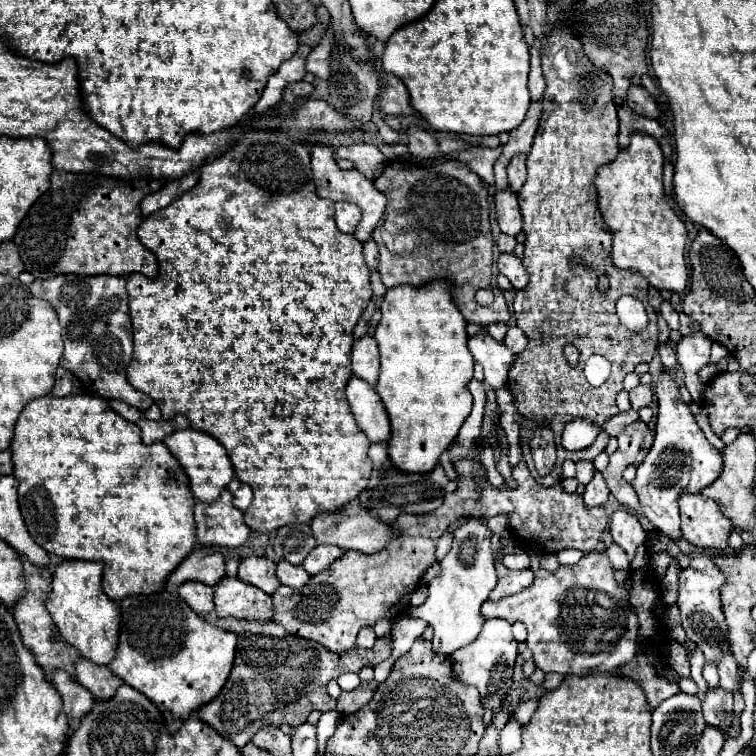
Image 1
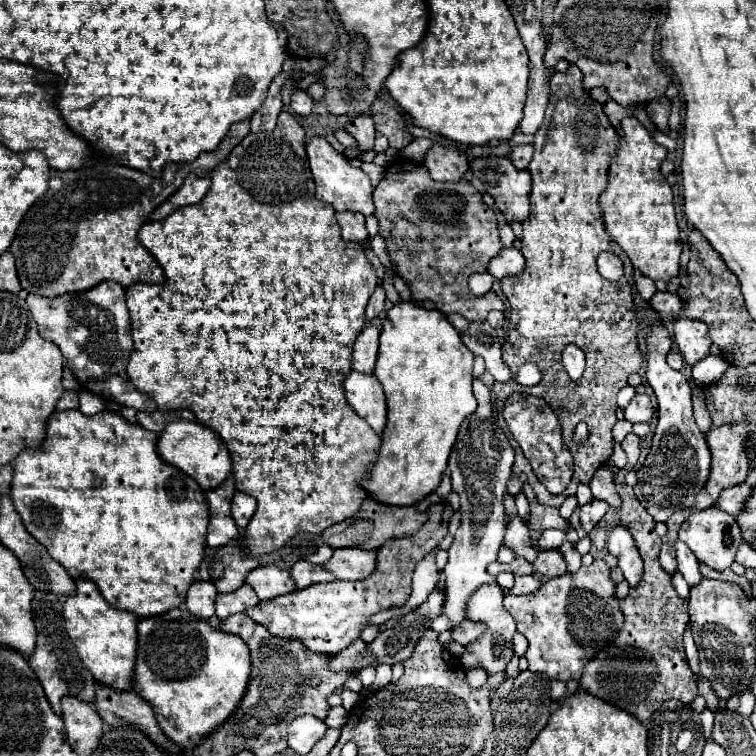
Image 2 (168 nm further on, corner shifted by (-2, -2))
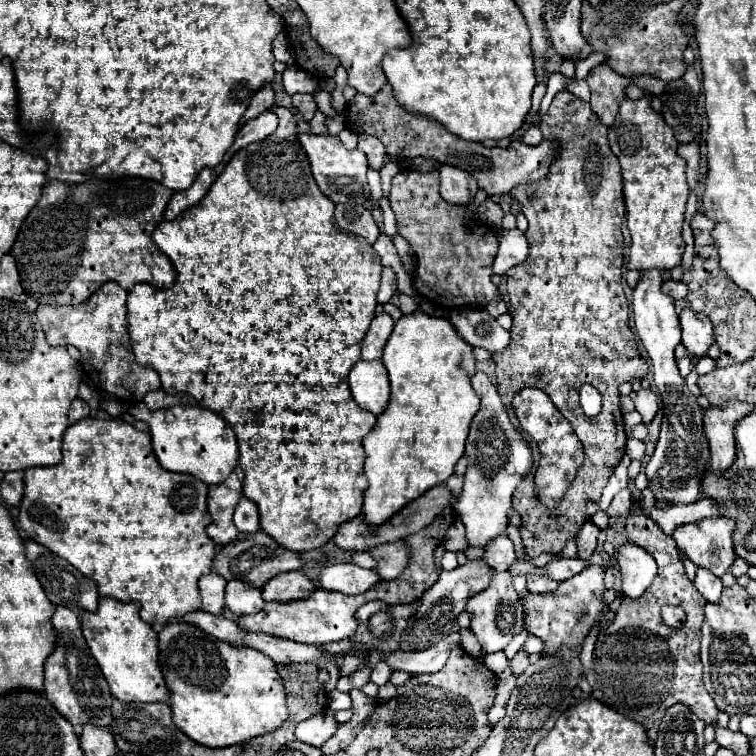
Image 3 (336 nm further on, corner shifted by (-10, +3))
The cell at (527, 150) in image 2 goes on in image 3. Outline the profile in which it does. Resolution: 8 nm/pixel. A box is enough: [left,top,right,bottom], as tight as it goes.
[522,125,542,147]

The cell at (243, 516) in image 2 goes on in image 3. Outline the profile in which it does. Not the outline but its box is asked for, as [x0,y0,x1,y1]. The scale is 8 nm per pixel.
[234,497,260,533]

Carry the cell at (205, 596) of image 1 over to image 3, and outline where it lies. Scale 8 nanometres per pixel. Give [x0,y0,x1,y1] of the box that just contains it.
[200,573,226,615]

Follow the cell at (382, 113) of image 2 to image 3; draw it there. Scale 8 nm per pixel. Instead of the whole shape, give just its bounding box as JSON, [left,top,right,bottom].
[344,85,554,195]

